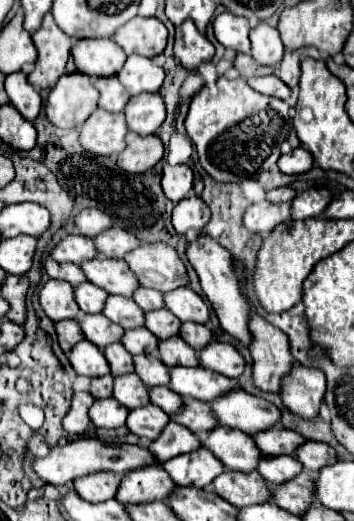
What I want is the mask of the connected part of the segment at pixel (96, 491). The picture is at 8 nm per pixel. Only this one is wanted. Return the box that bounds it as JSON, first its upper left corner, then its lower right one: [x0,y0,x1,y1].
[75,473,119,503]

